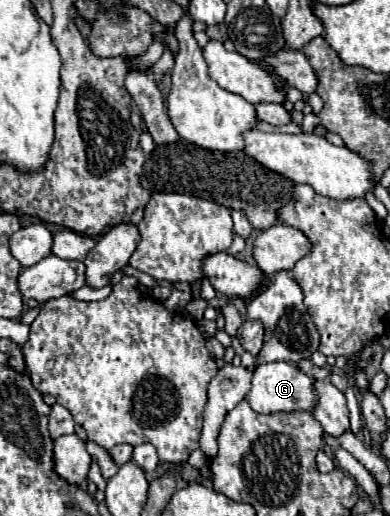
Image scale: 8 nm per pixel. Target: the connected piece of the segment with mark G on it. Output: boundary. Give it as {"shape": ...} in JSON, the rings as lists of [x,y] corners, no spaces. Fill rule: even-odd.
{"shape":[[[269,362],[269,364],[259,364],[255,368],[247,402],[259,414],[275,414],[275,412],[293,412],[293,410],[313,410],[317,396],[313,392],[313,378],[297,370],[295,364]]]}

